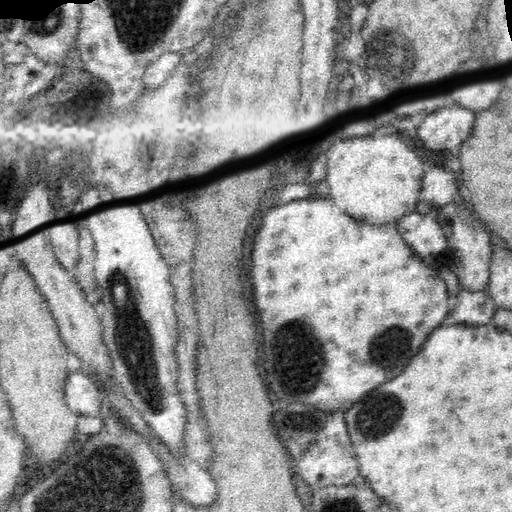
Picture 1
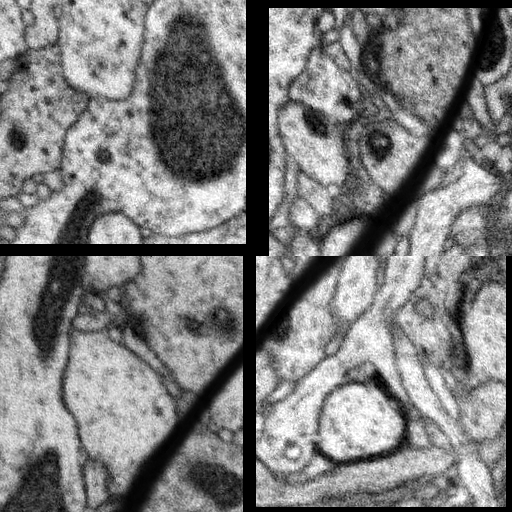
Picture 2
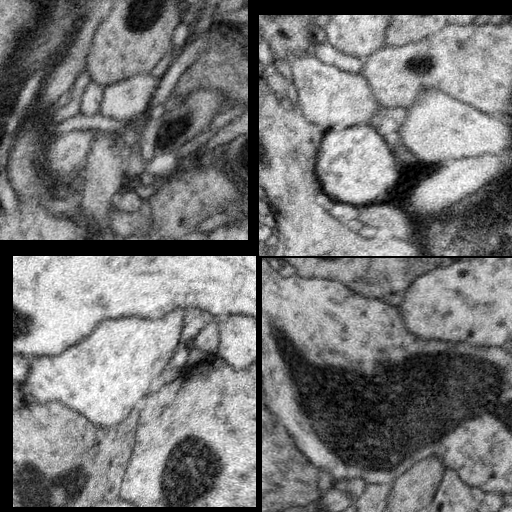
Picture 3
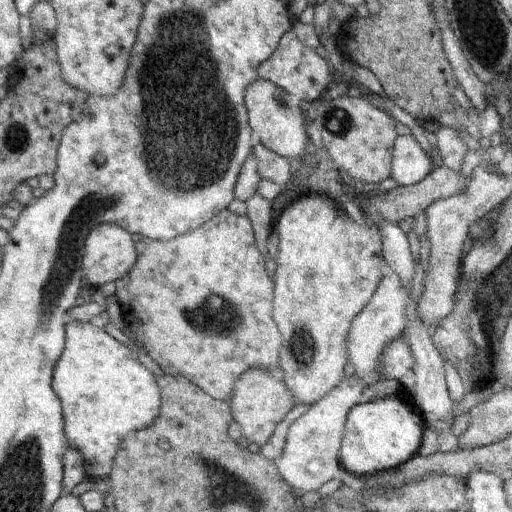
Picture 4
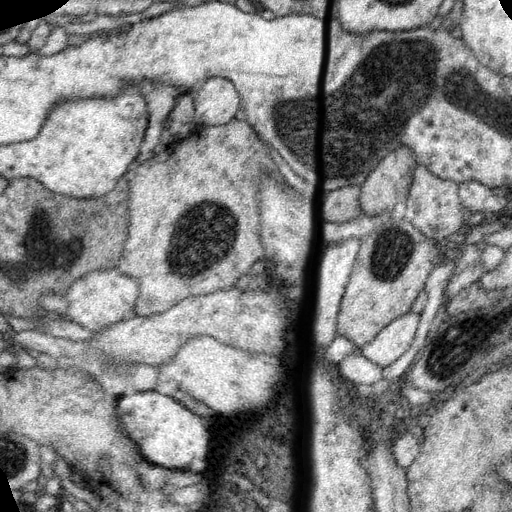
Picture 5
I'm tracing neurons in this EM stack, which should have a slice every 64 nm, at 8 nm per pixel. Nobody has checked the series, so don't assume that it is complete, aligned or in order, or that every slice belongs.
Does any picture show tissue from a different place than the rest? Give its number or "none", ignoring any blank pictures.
1

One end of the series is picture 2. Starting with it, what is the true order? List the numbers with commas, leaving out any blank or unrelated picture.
2, 4, 3, 5

